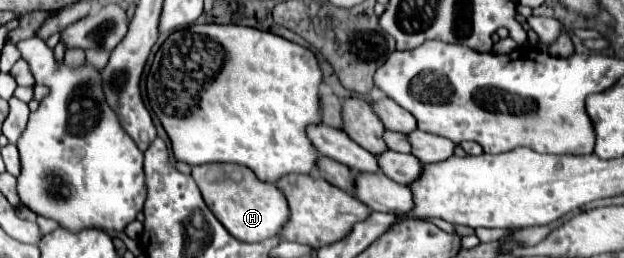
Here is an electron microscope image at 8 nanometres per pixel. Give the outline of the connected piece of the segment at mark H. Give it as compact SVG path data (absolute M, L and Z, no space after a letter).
M201 164L201 166L195 166L191 170L191 176L197 182L197 186L203 194L203 200L209 206L209 210L215 214L215 218L219 218L219 222L229 230L229 234L241 242L261 242L261 240L267 240L271 236L277 236L281 232L281 226L289 218L289 206L287 206L285 196L273 184L261 182L245 166L239 166L239 164Z

